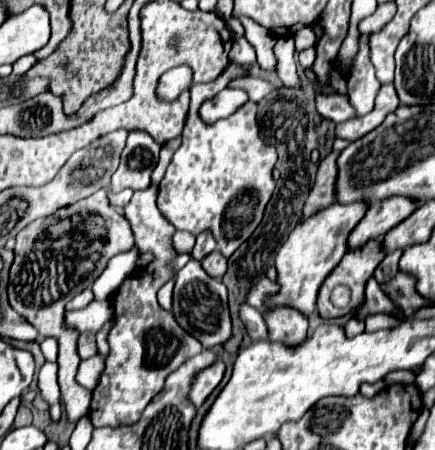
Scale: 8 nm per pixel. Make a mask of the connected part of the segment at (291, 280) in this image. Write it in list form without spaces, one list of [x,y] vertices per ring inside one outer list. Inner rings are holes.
[[[356,201],[350,205],[334,203],[326,209],[320,209],[290,233],[286,243],[280,247],[276,255],[276,271],[280,293],[266,301],[266,307],[274,305],[290,305],[310,315],[316,309],[316,295],[326,275],[340,263],[344,253],[348,251],[348,235],[360,223],[360,219],[370,209],[368,201]]]

